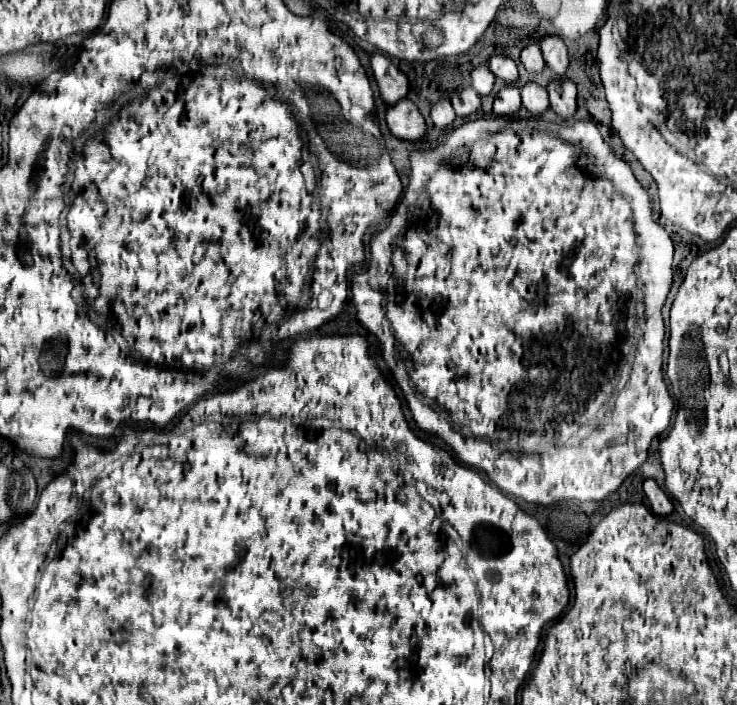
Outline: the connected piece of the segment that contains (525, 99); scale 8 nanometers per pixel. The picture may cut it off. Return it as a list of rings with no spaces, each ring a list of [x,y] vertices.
[[[529,81],[521,87],[521,103],[523,107],[533,113],[533,115],[539,115],[543,113],[545,109],[549,109],[549,101],[547,101],[547,89]]]

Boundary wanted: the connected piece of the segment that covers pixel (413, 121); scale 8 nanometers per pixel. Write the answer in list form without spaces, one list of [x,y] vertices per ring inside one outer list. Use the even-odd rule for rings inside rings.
[[[403,99],[403,101],[397,101],[395,105],[389,105],[385,111],[385,121],[387,121],[389,131],[395,137],[407,139],[407,141],[421,139],[427,129],[419,109],[409,99]]]

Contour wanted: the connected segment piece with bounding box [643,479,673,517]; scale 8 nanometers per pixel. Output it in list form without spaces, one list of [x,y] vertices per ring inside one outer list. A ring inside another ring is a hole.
[[[647,479],[647,481],[643,483],[643,491],[645,491],[645,495],[649,497],[649,503],[651,503],[653,513],[665,517],[665,515],[669,515],[669,513],[673,511],[671,497],[669,497],[653,479]]]

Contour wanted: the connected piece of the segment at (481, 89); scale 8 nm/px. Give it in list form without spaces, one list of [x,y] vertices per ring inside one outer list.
[[[477,65],[471,71],[471,79],[473,79],[473,89],[479,95],[489,95],[495,83],[495,75],[487,69],[487,65]]]

